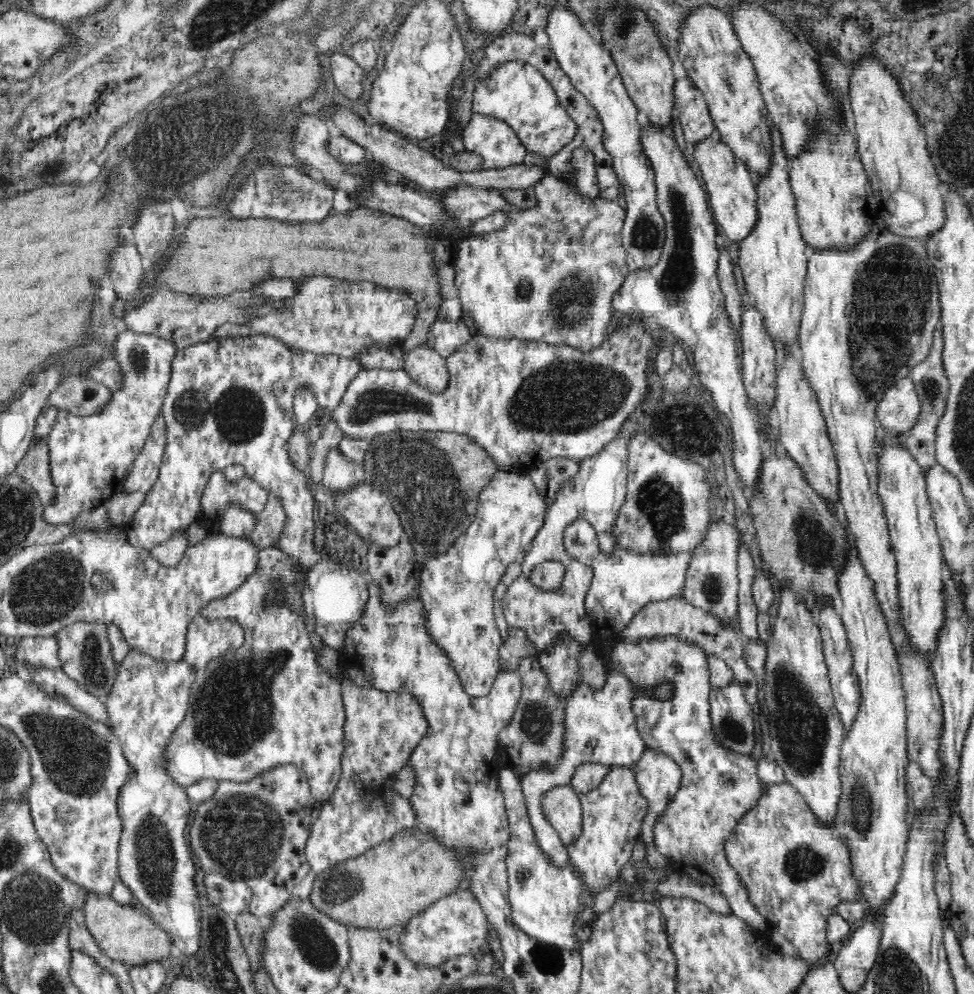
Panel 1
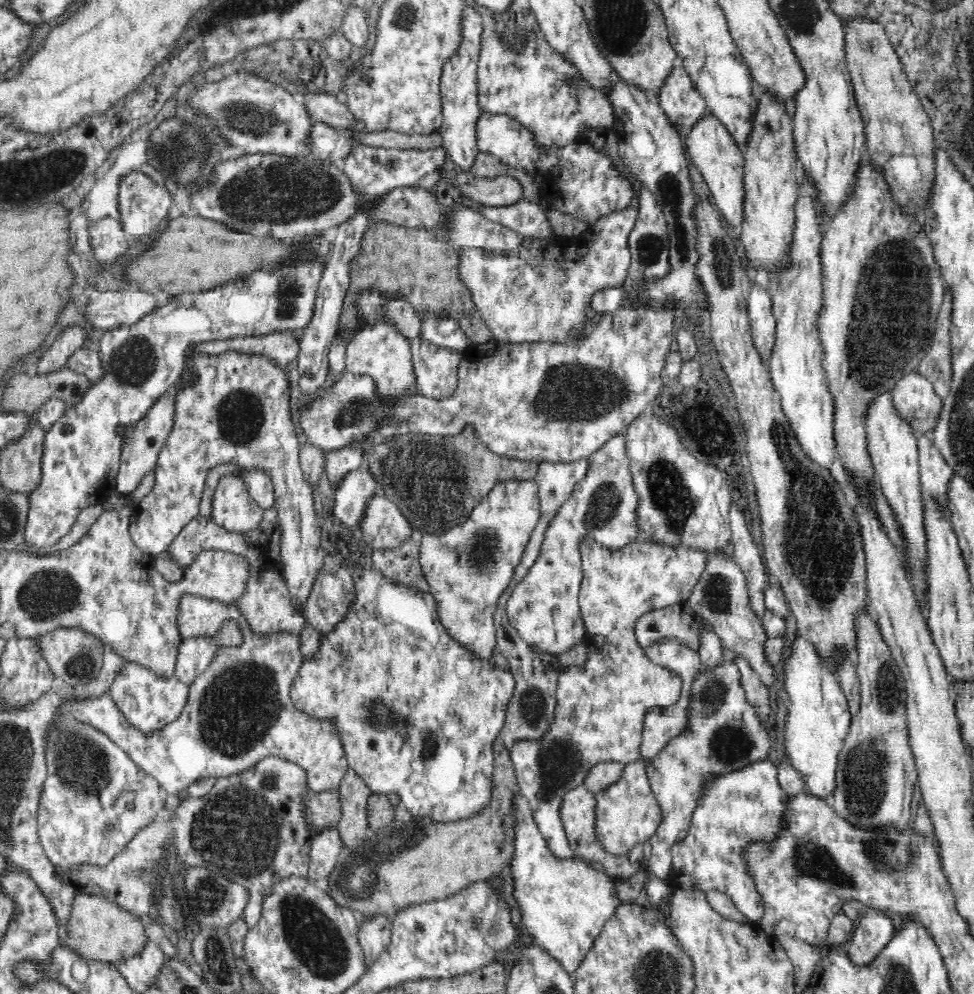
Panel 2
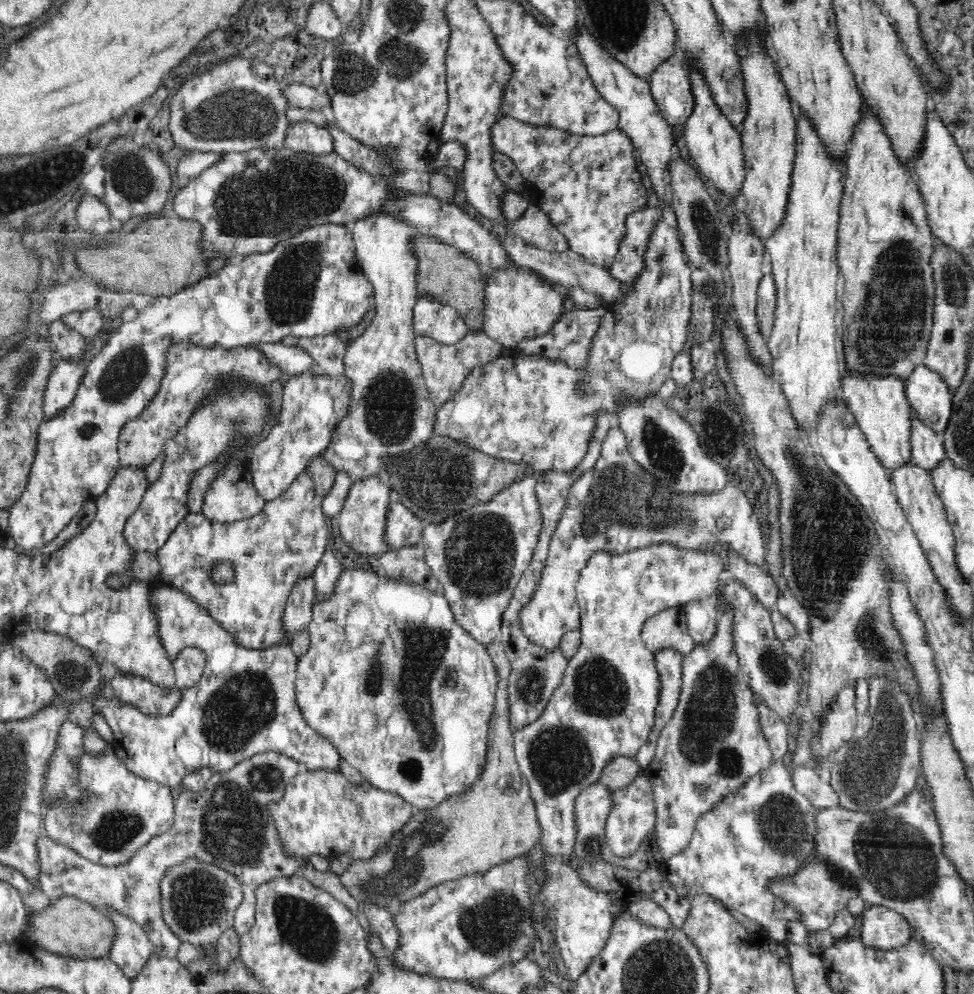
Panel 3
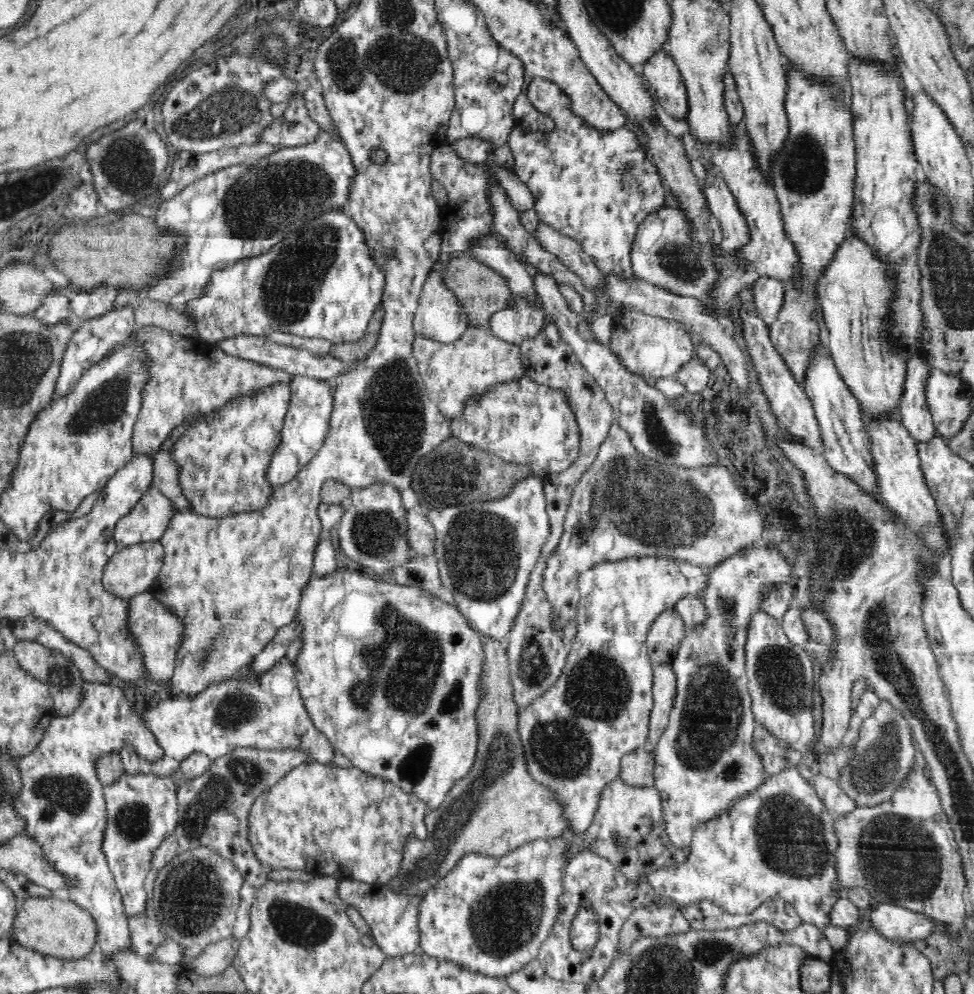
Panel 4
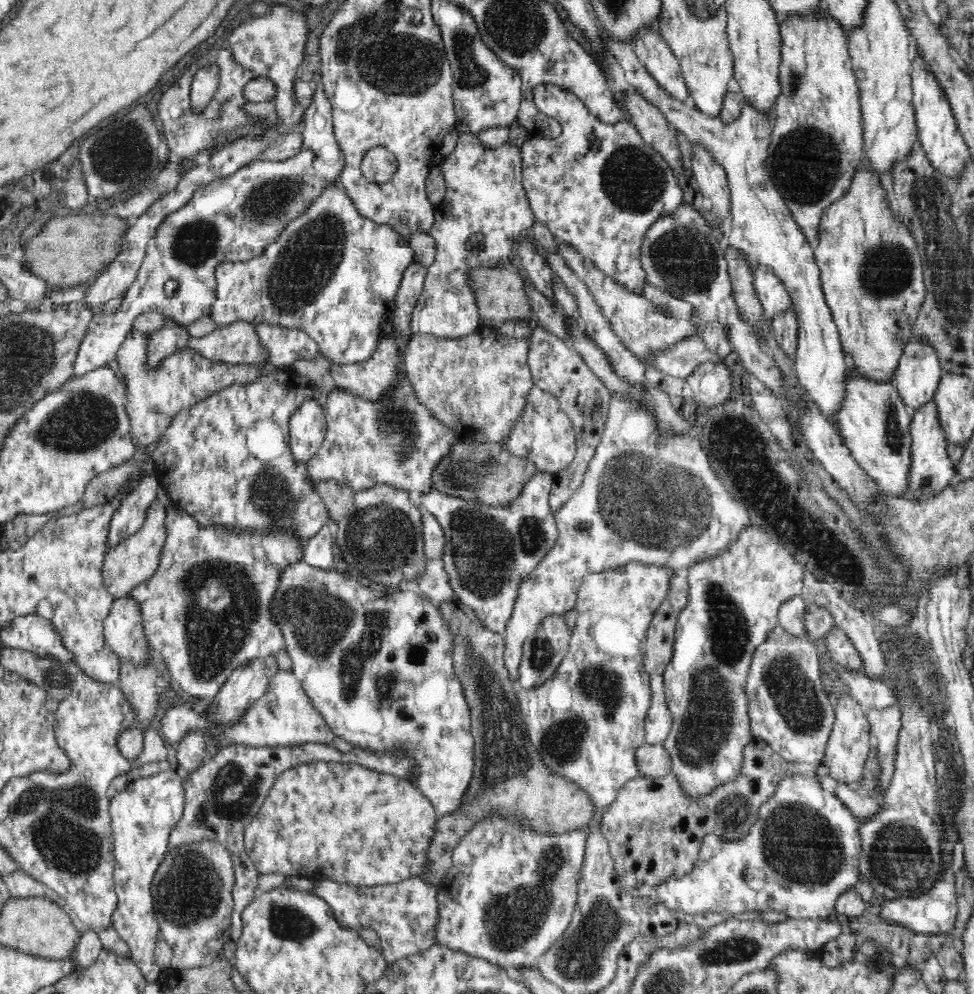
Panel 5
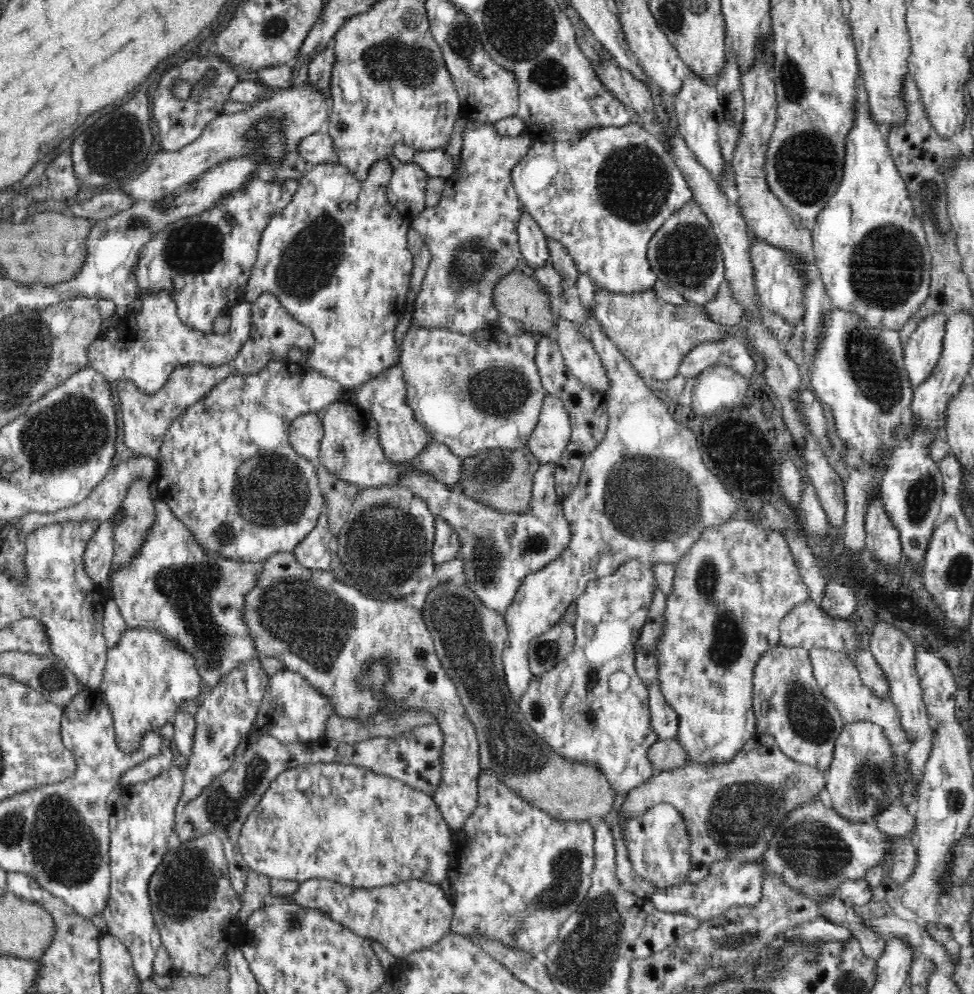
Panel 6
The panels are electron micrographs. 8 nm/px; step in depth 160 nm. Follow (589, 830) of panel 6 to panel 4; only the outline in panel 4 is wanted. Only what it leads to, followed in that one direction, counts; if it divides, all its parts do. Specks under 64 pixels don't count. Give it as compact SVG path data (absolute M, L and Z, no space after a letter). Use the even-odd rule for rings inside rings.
M542 838L503 855L480 851L462 853L452 870L422 894L419 950L439 959L458 961L473 971L493 977L506 977L522 970L537 958L540 947L553 934L562 915L563 876L566 862L570 862L570 845L570 838Z

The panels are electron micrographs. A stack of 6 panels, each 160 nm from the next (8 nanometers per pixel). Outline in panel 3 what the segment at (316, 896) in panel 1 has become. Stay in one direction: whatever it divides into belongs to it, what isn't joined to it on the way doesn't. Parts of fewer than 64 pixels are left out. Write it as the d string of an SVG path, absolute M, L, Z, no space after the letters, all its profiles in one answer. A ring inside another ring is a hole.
M500 641L488 643L487 649L497 670L498 680L494 706L488 721L486 754L478 780L468 787L468 790L448 796L434 808L422 809L413 814L408 827L394 838L390 850L378 854L376 858L369 861L351 862L339 877L344 887L348 888L358 900L365 902L372 900L374 904L389 906L391 910L396 908L396 905L402 908L402 904L424 894L434 885L461 877L463 874L487 871L493 866L527 853L542 840L542 826L531 796L530 785L520 771L515 757L514 730L510 728L508 702L511 664Z

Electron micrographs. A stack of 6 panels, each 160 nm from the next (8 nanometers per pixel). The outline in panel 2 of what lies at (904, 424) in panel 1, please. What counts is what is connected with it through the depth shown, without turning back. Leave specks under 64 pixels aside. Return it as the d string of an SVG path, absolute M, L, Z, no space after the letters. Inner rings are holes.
M919 372L905 374L891 390L894 407L914 431L931 434L938 427L943 398L936 394L930 379Z

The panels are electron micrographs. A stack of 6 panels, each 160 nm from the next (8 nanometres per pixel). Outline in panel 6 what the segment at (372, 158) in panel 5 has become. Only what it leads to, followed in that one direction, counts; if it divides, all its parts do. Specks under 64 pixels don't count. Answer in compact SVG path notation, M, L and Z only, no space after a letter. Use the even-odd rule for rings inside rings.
M338 162L336 164L318 163L310 165L302 178L297 182L295 193L291 201L283 208L280 214L276 215L264 230L260 240L258 250L258 260L252 268L249 284L245 289L245 300L250 304L257 300L262 291L272 291L282 305L287 309L289 314L301 324L308 326L314 334L315 347L310 353L306 366L318 371L320 374L335 380L346 391L358 390L360 386L368 384L382 373L386 373L395 367L401 365L401 344L396 341L397 327L405 312L409 311L407 299L411 272L413 269L413 256L408 248L407 236L410 232L411 221L396 209L388 201L387 186L389 183L390 169L385 164L376 164L370 169L368 178L357 179L352 169Z

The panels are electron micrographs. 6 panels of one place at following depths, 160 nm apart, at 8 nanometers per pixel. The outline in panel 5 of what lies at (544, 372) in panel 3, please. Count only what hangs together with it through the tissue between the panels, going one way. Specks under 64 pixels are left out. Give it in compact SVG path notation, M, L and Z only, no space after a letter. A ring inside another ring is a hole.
M698 336L698 337L691 337L690 339L689 338L685 338L684 340L680 340L680 342L678 342L678 344L674 344L674 346L672 346L672 348L670 348L670 350L664 350L663 354L662 355L659 355L654 361L653 361L653 364L652 366L654 366L654 362L656 362L656 360L658 360L658 364L660 364L660 366L662 366L662 370L664 370L664 372L668 372L668 374L672 374L672 376L678 376L678 378L686 378L686 376L691 376L692 373L694 373L696 371L696 368L698 368L698 366L701 366L702 364L707 364L708 362L712 362L712 363L715 363L715 364L721 364L721 363L728 363L731 359L727 359L727 358L721 358L717 352L714 352L712 349L710 349L710 347L708 347L708 345L706 345L706 343L704 343L704 339L702 339L701 336ZM534 386L530 390L522 420L517 423L510 439L503 446L518 457L529 458L536 465L537 472L555 475L564 470L574 458L575 430L569 416L561 409L558 399L550 391Z

